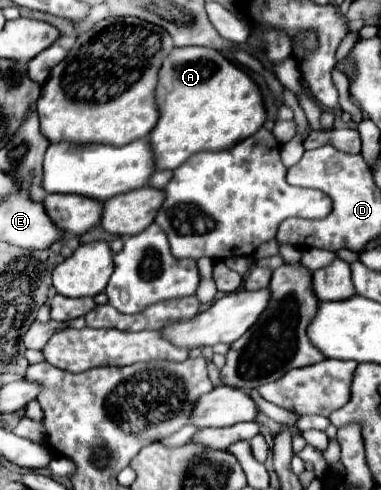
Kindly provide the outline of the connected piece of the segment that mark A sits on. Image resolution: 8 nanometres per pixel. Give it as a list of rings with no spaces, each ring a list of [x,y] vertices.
[[[175,47],[159,69],[155,89],[159,121],[149,133],[157,171],[177,169],[201,151],[223,151],[251,137],[265,123],[259,87],[253,79],[227,61],[219,51],[205,47]]]

